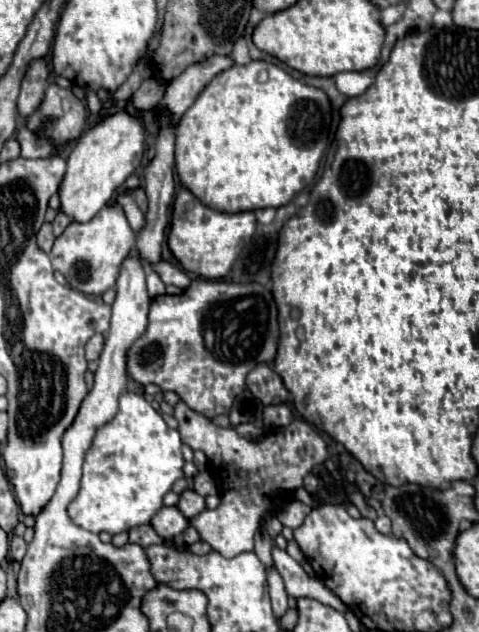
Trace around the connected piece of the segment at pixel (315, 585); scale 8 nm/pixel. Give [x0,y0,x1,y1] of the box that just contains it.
[271,540,345,612]

